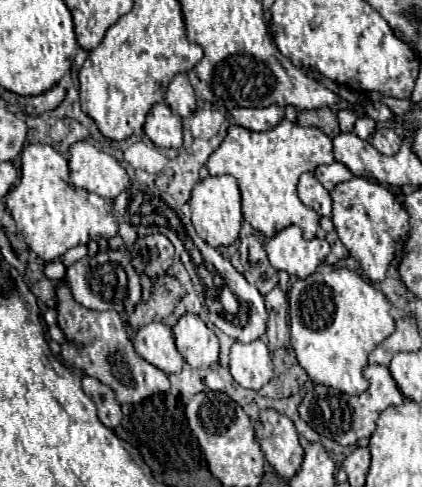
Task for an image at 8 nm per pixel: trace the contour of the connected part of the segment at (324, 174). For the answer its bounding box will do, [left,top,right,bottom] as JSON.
[314,163,352,189]

